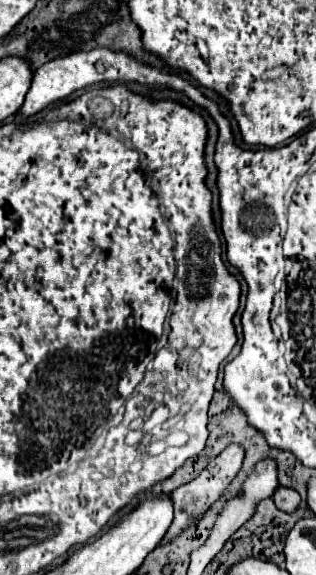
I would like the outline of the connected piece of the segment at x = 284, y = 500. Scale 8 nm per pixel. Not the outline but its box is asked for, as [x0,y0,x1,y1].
[272,485,300,513]

